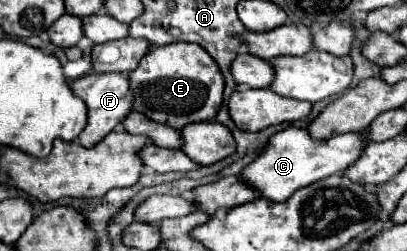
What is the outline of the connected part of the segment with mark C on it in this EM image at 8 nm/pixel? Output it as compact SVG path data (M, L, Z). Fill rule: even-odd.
M285 128L269 138L269 144L261 156L257 156L243 172L243 180L261 192L261 196L275 200L275 202L285 202L291 194L297 190L319 182L321 178L345 172L349 166L353 166L363 150L367 148L369 140L363 132L347 132L333 136L329 140L315 140L305 128Z

